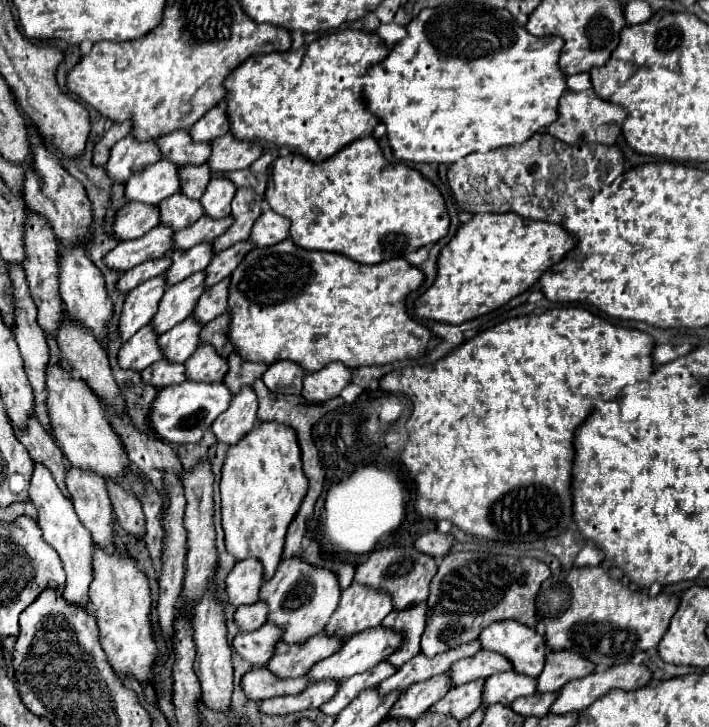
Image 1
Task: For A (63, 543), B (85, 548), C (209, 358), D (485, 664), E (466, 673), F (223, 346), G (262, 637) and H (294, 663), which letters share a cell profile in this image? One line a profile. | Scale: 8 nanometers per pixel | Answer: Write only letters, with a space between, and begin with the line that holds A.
A B
C
D E
F
G
H

